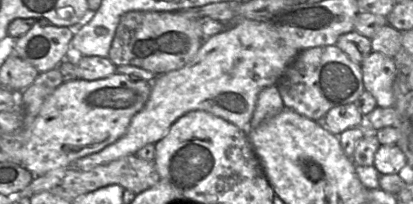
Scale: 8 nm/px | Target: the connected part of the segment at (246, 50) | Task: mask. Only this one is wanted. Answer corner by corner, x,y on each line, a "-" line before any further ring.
240,19
205,39
194,58
183,68
156,76
148,101
133,116
126,133
101,151
78,158
70,167
88,171
136,154
145,145
156,144
175,121
190,111
206,111
248,132
252,129
250,123
259,93
276,85
299,52
285,44
269,22

